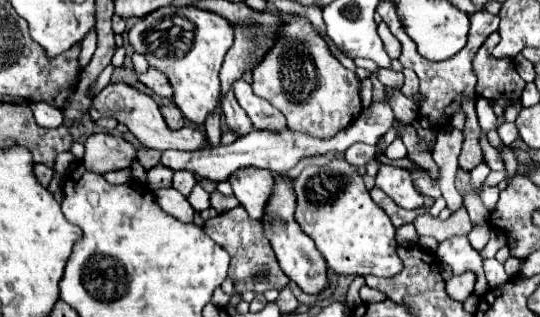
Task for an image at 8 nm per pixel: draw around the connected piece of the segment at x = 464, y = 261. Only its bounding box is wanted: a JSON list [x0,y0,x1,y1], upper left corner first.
[437,236,489,296]

